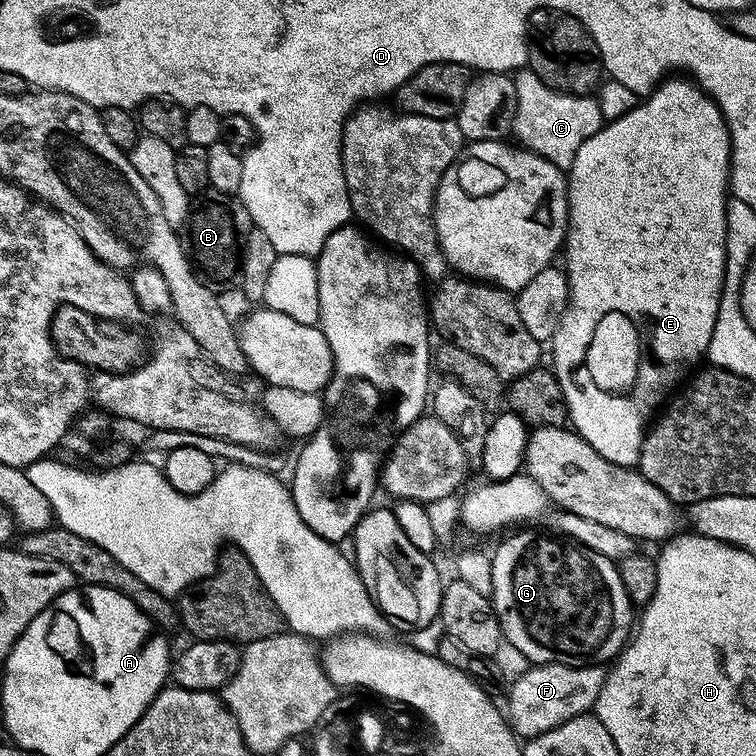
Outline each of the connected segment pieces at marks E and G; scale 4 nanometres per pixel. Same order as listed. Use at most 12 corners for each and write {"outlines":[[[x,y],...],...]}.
{"outlines":[[[668,78],[566,172],[571,427],[638,464],[707,353],[732,135]],[[552,534],[490,552],[503,639],[532,664],[615,661],[617,565]]]}

